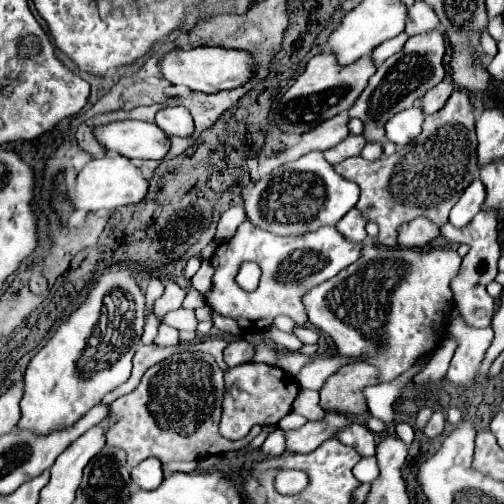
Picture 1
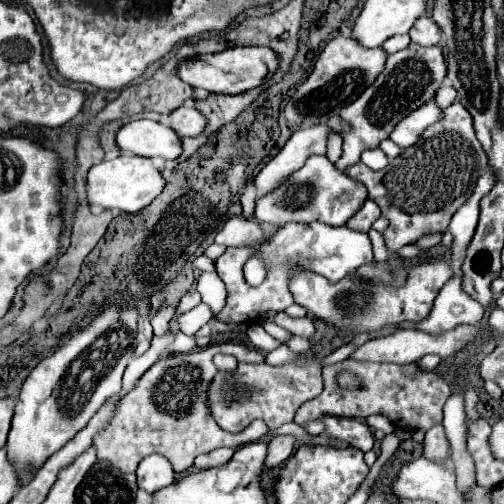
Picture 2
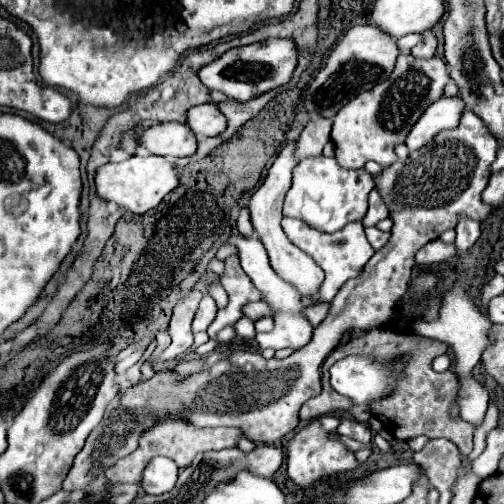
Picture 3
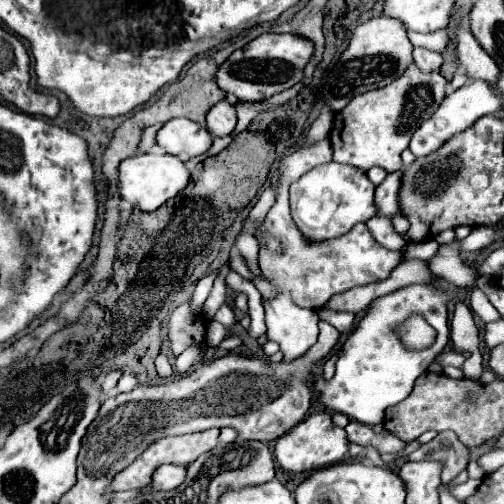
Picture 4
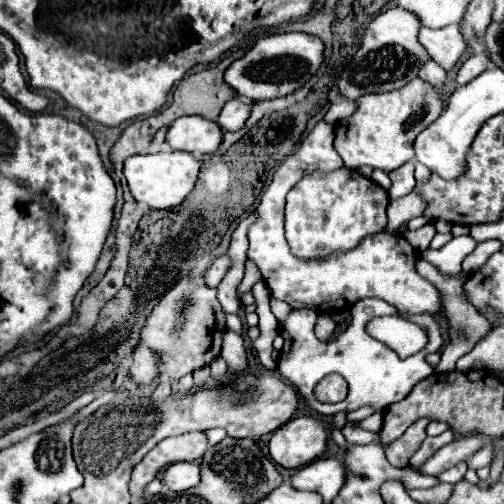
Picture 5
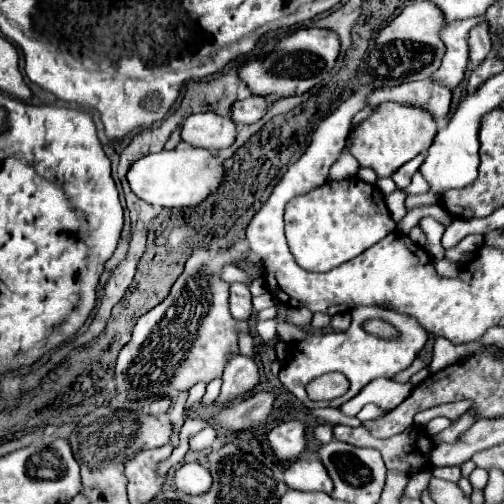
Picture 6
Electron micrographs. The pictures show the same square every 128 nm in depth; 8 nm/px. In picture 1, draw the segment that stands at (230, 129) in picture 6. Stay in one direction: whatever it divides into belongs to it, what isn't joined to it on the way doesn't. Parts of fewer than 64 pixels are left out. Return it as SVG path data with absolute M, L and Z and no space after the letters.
M140 120L112 122L94 128L94 134L98 142L106 146L106 150L118 152L126 158L162 160L170 150L168 134L150 122Z

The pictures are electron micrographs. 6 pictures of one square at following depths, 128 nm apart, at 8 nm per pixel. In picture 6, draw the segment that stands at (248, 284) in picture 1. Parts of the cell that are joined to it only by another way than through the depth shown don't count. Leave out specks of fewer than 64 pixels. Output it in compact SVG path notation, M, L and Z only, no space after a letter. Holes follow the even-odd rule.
M357 306L351 311L352 322L350 328L346 332L336 332L336 334L320 334L320 336L314 336L314 334L308 334L302 342L296 342L296 344L290 344L290 350L292 352L292 358L286 362L286 366L282 366L278 378L280 382L284 384L284 388L288 392L292 392L306 408L326 408L326 406L332 406L332 408L340 408L346 400L354 398L368 382L376 380L376 378L392 378L396 372L400 370L406 370L416 354L424 348L426 340L428 340L428 332L410 316L404 316L404 314L398 314L394 310L386 310L386 308L376 308L376 306ZM372 318L380 318L380 320L386 320L390 326L396 328L398 336L396 338L378 338L378 336L372 336L364 330L364 322L366 320L372 320ZM328 372L342 372L348 382L350 382L350 388L344 396L340 398L334 398L334 400L328 400L328 402L314 402L308 398L306 394L306 384L322 374Z

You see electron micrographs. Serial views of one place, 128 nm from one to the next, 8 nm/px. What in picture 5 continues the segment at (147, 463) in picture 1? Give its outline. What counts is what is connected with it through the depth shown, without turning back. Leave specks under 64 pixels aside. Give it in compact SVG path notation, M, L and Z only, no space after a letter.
M176 462L164 470L164 484L174 492L194 488L198 482L200 482L200 466L196 462Z

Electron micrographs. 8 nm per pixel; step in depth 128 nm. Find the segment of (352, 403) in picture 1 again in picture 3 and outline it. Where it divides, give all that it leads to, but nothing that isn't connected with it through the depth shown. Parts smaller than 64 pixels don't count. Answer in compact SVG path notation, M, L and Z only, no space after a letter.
M374 328L370 332L366 332L360 338L352 338L350 342L336 346L328 358L322 364L322 394L316 398L310 398L302 410L300 410L300 420L308 422L312 418L324 416L332 410L348 410L350 408L350 400L346 400L344 396L336 394L330 388L329 369L336 360L348 356L348 354L378 354L378 358L388 358L390 356L404 356L410 354L410 362L406 366L406 374L400 378L396 392L384 400L378 400L372 408L374 414L380 418L380 422L384 424L386 430L392 432L392 436L396 436L396 440L410 440L416 438L420 434L426 434L428 438L448 438L452 440L462 456L468 456L472 452L472 436L474 436L474 424L464 422L462 418L452 420L452 416L448 416L448 408L452 408L452 400L456 398L458 392L458 380L454 372L434 372L432 370L432 360L440 354L446 352L446 344L440 344L438 340L428 340L428 338L420 338L414 334L404 334L404 332L394 332L388 328Z

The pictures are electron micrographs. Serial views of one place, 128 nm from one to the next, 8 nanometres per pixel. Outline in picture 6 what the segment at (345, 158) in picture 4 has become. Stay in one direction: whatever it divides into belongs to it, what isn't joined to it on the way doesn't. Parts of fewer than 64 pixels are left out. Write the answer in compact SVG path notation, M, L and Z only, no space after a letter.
M382 102L376 112L354 130L350 138L350 152L360 166L372 168L378 178L392 176L402 164L430 148L436 130L436 122L428 112L398 102Z

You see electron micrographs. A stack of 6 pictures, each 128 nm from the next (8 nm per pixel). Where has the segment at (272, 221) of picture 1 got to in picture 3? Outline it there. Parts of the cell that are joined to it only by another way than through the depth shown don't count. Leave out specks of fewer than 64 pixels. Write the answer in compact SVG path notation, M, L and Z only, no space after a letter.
M316 156L300 162L292 172L292 186L284 200L284 216L298 218L310 228L336 232L348 222L362 220L368 210L368 194L374 188L374 178L366 170L340 168L334 158Z

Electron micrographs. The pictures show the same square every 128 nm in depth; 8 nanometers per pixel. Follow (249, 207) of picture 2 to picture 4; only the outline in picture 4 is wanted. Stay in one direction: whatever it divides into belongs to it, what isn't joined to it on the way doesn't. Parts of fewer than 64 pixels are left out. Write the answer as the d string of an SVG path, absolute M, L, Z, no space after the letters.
M242 232L238 236L238 240L236 240L236 248L242 254L242 258L244 258L250 274L256 276L256 278L260 278L262 274L260 274L260 268L258 268L258 244L256 244L252 232Z

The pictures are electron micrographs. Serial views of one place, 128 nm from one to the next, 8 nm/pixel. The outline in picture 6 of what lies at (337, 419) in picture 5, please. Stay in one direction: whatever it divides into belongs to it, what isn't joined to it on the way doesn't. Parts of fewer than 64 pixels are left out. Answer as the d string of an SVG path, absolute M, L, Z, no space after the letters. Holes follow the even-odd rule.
M376 378L370 384L366 384L352 400L342 404L342 412L346 416L356 416L364 404L376 404L382 410L394 410L404 398L408 398L408 394L412 392L412 384L398 384L394 380L388 378ZM288 420L288 422L280 422L276 424L270 434L268 440L272 444L274 454L280 460L294 460L298 458L304 448L306 448L306 434L304 434L304 424L298 420Z

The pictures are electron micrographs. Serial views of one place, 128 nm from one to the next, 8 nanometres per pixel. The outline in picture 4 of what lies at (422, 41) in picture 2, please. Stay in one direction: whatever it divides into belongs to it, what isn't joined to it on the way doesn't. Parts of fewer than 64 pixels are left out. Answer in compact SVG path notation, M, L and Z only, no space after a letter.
M414 48L414 62L422 72L434 72L442 66L442 56L424 48Z

